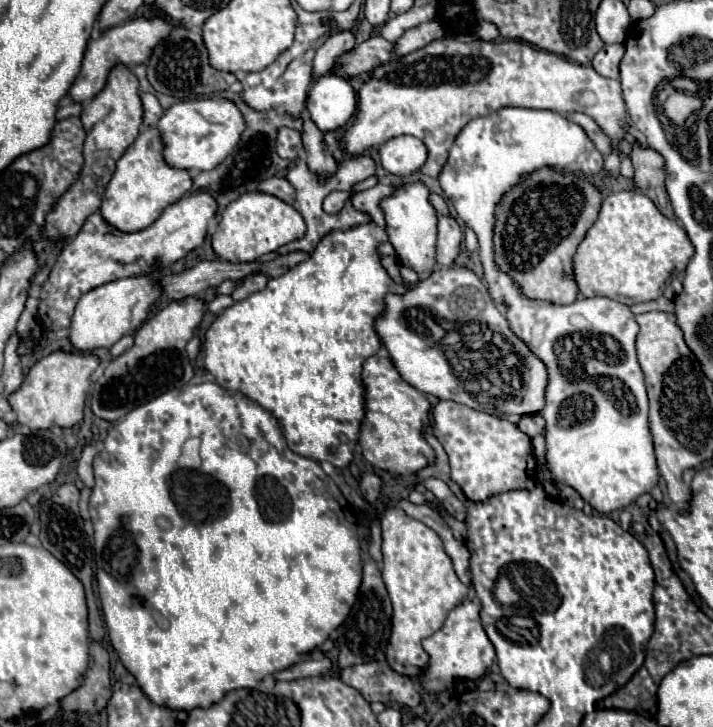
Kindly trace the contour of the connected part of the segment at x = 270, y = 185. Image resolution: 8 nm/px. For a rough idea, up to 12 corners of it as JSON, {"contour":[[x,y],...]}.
{"contour":[[286,178],[260,182],[258,192],[272,194],[288,204],[294,188]]}

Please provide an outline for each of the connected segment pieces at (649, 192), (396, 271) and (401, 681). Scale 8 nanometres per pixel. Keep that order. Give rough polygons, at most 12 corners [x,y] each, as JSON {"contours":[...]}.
{"contours":[[[632,146],[634,186],[666,218],[676,218],[664,180],[664,158]],[[382,256],[380,262],[392,280],[402,282],[396,256]],[[386,662],[350,666],[340,680],[368,702],[418,706],[408,676]]]}

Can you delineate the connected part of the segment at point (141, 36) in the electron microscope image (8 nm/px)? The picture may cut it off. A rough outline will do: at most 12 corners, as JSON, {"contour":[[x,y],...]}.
{"contour":[[134,18],[90,38],[68,92],[90,102],[116,62],[142,64],[174,24]]}

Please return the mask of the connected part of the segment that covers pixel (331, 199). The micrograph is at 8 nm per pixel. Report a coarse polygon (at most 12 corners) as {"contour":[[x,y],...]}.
{"contour":[[332,192],[324,200],[324,210],[336,214],[342,210],[348,192]]}

